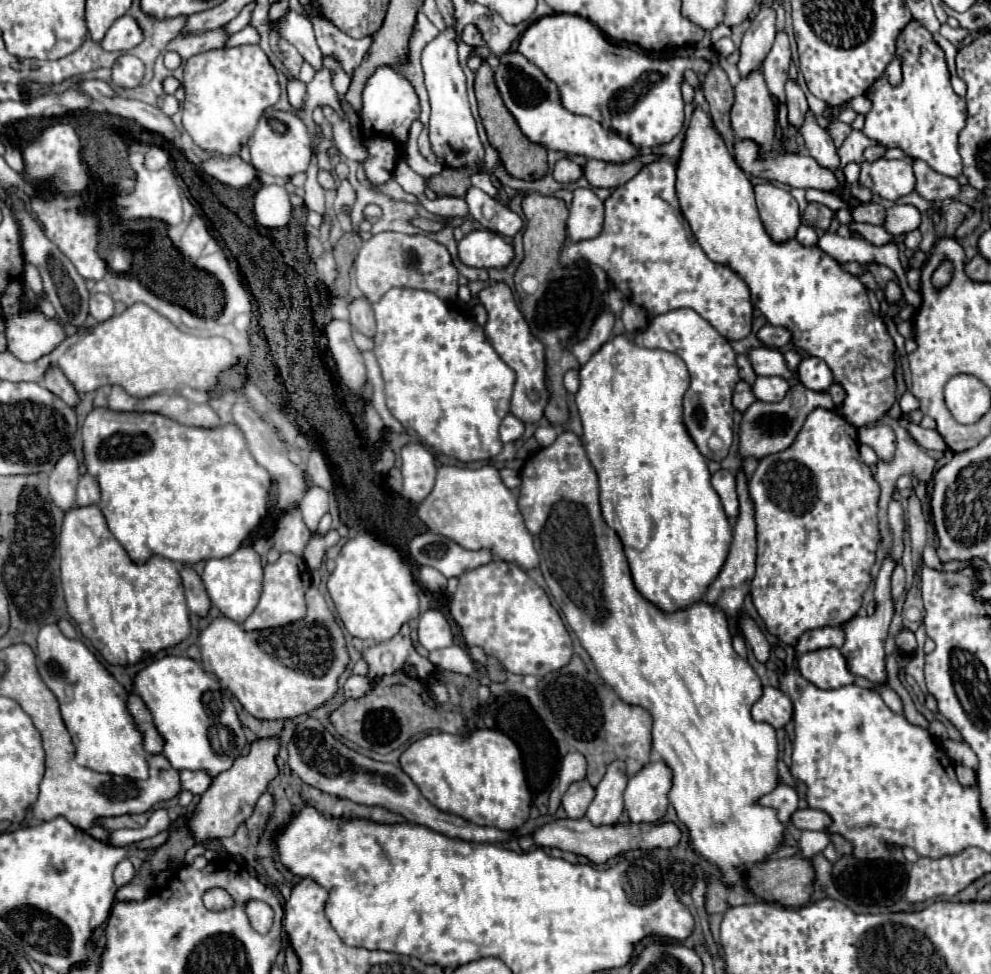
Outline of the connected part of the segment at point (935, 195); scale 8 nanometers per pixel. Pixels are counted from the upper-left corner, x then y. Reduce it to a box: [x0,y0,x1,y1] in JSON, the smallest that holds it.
[913,160,961,202]

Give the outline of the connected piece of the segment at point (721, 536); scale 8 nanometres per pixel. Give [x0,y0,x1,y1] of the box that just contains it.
[575,334,733,612]

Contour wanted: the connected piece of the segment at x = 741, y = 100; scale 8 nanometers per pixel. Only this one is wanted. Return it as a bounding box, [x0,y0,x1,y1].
[731,72,777,150]

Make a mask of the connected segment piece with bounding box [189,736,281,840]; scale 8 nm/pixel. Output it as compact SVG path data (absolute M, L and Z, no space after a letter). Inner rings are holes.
M271 736L271 738L257 738L255 742L249 744L249 752L239 756L233 766L219 776L215 776L213 784L209 790L201 796L199 806L195 808L191 820L189 820L189 830L193 832L195 840L207 840L207 838L223 838L231 836L239 824L243 824L257 802L257 798L267 790L269 782L277 778L279 768L277 768L277 754L281 748L281 738Z

